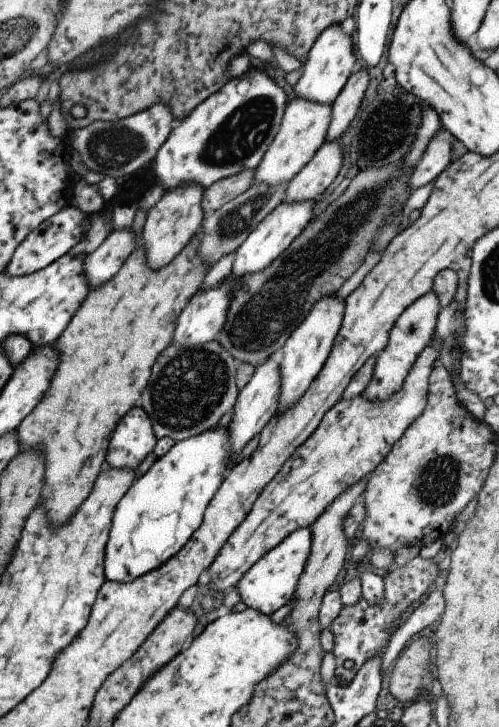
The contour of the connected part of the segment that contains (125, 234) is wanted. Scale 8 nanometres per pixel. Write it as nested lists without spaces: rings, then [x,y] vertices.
[[[131,228],[113,229],[108,236],[83,258],[83,274],[89,286],[89,292],[97,290],[101,284],[117,274],[123,262],[134,250],[135,238]]]

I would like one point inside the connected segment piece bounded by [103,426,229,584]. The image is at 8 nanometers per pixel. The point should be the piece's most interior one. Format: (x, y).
(155, 517)

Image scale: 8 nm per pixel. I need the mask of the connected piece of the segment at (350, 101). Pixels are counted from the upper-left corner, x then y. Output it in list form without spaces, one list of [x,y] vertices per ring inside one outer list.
[[[364,67],[347,78],[346,84],[331,104],[331,119],[323,138],[325,142],[339,140],[341,134],[347,130],[363,100],[367,82],[367,68]]]

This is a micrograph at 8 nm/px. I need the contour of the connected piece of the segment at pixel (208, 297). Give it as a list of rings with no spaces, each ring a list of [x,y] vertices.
[[[230,273],[227,278],[219,282],[217,288],[198,289],[195,292],[195,295],[187,302],[187,305],[176,319],[176,326],[173,330],[173,337],[171,338],[171,344],[175,348],[193,348],[193,346],[215,339],[215,336],[223,328],[227,306],[230,306],[231,288],[233,288],[235,280],[237,278]]]

